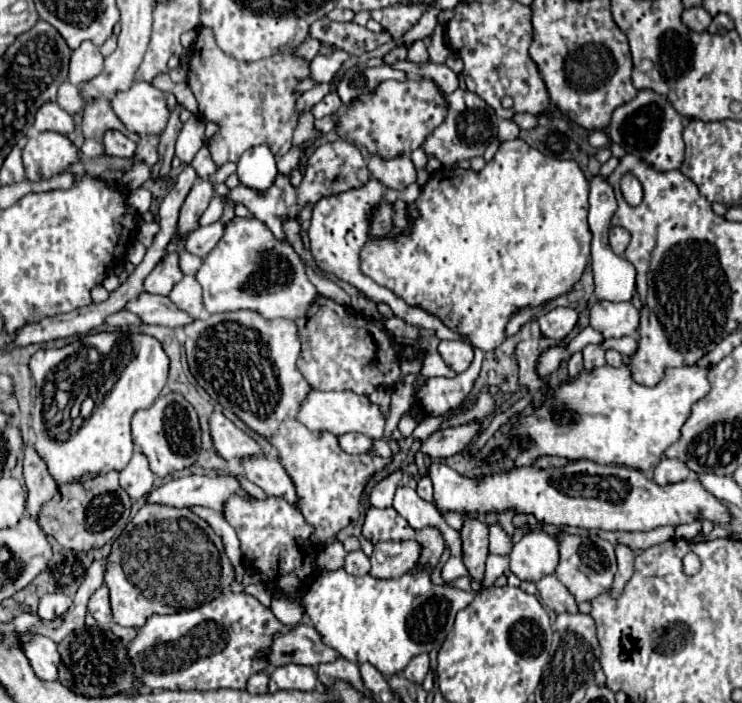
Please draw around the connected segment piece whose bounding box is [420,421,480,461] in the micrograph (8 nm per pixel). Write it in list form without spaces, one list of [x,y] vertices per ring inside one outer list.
[[[472,421],[466,425],[436,431],[422,443],[420,451],[436,461],[452,457],[456,453],[462,453],[470,445],[470,441],[478,435],[478,429],[480,429],[480,423]]]

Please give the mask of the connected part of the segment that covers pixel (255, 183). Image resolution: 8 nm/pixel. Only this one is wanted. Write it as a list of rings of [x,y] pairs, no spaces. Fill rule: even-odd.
[[[256,145],[240,157],[236,173],[242,185],[264,195],[278,177],[276,157],[268,145]]]

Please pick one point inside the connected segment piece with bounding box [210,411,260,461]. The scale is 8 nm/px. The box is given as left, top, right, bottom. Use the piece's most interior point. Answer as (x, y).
(229, 441)

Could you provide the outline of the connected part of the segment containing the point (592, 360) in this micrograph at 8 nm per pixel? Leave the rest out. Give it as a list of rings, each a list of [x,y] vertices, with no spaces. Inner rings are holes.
[[[586,345],[582,353],[584,353],[584,369],[594,369],[594,367],[600,367],[606,363],[604,349],[598,345]]]

